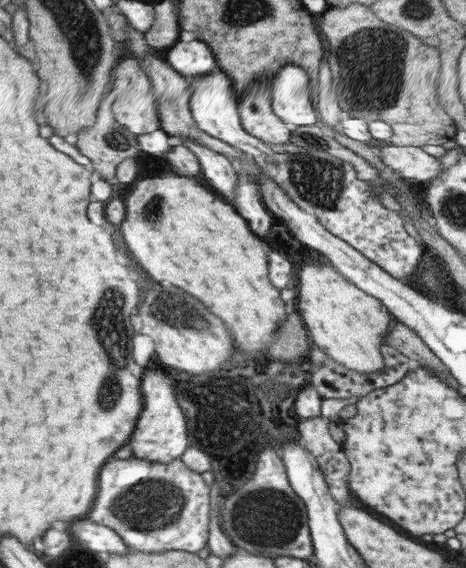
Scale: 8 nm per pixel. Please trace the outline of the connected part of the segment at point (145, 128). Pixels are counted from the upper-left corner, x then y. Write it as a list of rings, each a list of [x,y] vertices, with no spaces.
[[[133,57],[121,60],[113,69],[113,89],[111,89],[113,115],[116,116],[117,122],[125,124],[125,129],[133,135],[149,134],[159,129],[156,95],[151,93],[151,88],[148,75],[141,70],[140,63],[133,61]]]

